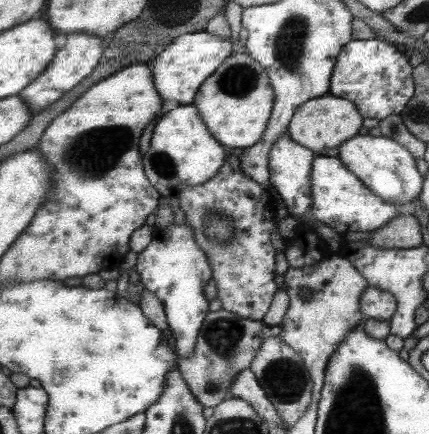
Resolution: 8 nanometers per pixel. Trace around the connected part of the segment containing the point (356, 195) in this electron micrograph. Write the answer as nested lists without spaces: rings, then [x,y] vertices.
[[[316,155],[311,172],[313,204],[312,214],[316,220],[324,222],[340,235],[346,237],[351,232],[374,231],[387,225],[399,215],[398,206],[387,203],[376,195],[346,164],[338,157]]]

